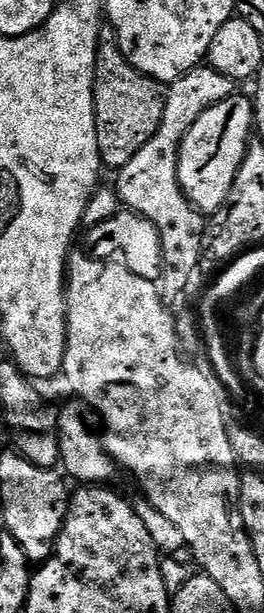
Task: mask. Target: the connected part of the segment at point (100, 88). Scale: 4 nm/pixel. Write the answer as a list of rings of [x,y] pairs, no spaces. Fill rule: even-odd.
[[[99,40],[94,68],[94,114],[100,155],[107,170],[123,169],[128,159],[132,159],[132,155],[136,155],[140,147],[144,147],[144,143],[156,135],[160,119],[164,119],[165,106],[166,89],[163,82],[136,71],[136,67],[132,67],[132,63],[120,51],[117,41]]]

